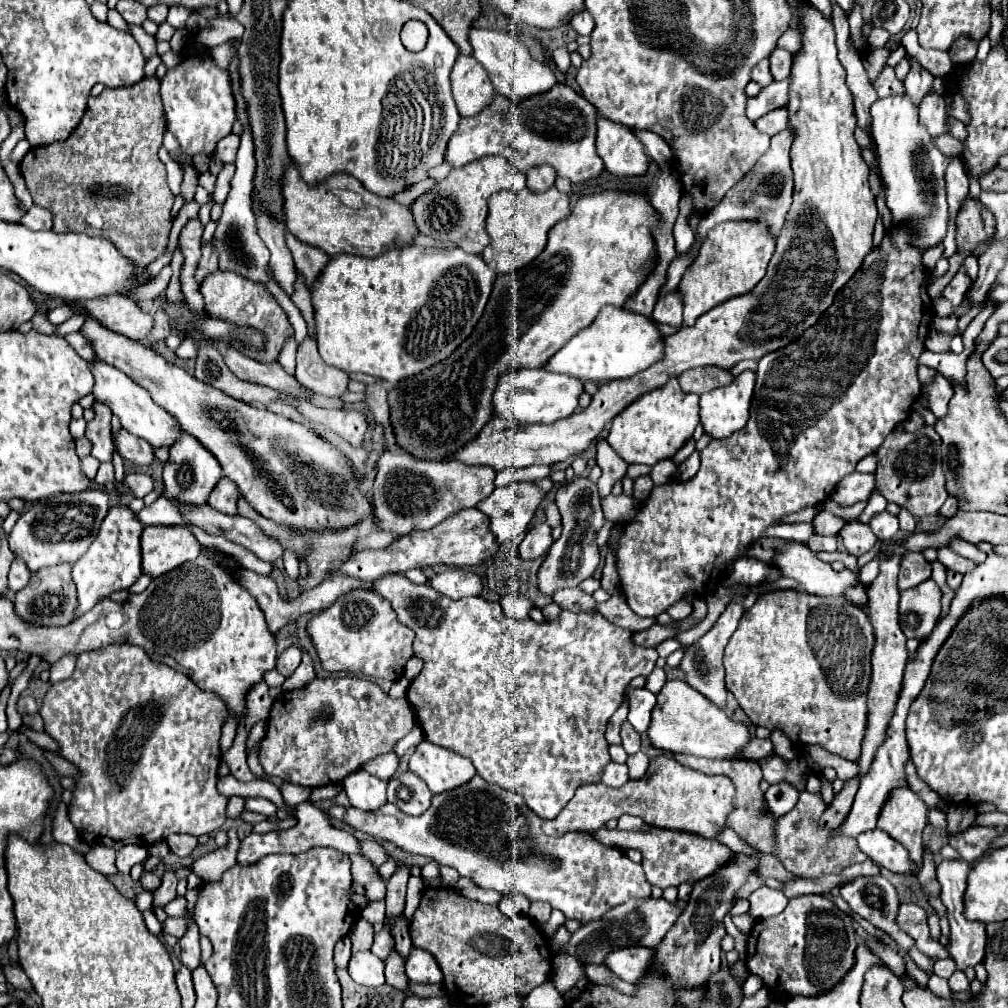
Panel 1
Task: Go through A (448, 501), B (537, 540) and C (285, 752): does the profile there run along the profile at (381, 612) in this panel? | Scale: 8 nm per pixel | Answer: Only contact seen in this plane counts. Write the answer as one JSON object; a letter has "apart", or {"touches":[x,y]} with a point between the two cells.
{"A":"apart","B":"apart","C":{"touches":[349,674]}}

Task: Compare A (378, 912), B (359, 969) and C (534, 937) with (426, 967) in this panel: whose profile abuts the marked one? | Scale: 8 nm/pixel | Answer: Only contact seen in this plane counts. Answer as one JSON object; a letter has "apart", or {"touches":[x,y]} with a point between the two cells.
{"A":"apart","B":"apart","C":{"touches":[433,958]}}

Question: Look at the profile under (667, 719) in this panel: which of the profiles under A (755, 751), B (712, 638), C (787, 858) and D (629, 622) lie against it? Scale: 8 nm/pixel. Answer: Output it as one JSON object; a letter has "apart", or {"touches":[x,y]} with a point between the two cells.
{"A":{"touches":[743,745]},"B":{"touches":[704,696]},"C":{"touches":[705,757]},"D":"apart"}

